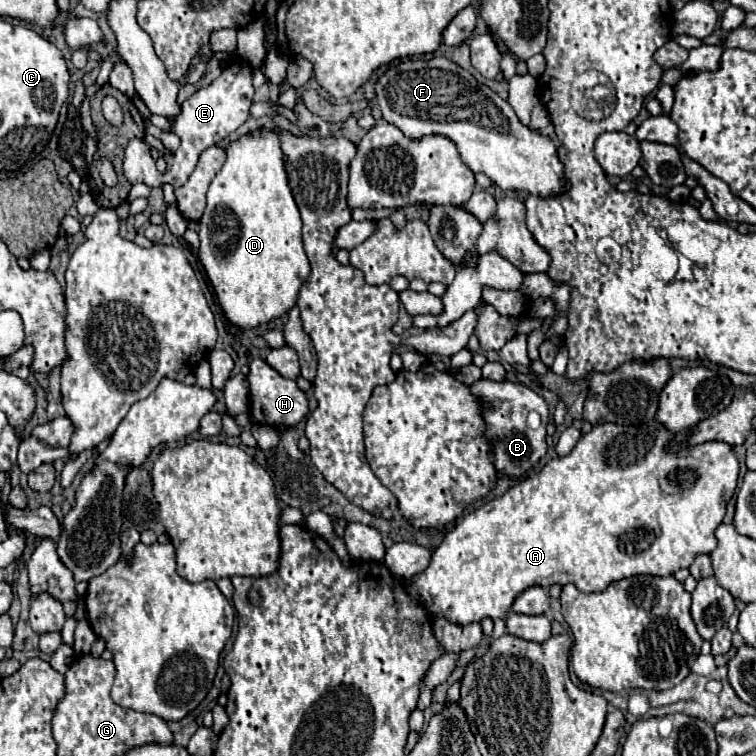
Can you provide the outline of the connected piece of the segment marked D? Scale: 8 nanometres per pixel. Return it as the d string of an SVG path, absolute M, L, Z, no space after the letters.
M253 129L245 135L231 139L225 147L225 163L215 175L207 191L207 207L201 217L201 247L199 259L205 273L217 293L217 299L225 311L225 317L237 327L257 327L289 311L301 285L309 277L309 261L303 251L301 241L301 215L293 199L287 171L285 155L281 151L279 135L271 129Z

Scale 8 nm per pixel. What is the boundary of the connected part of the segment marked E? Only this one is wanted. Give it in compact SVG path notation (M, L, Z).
M235 61L223 69L223 73L207 87L193 93L181 105L181 113L173 123L173 131L181 137L181 147L173 153L173 165L165 171L165 183L171 183L175 189L185 185L193 173L199 155L213 147L225 145L229 133L237 131L249 117L249 107L253 103L253 85L251 85L251 67L245 61Z

